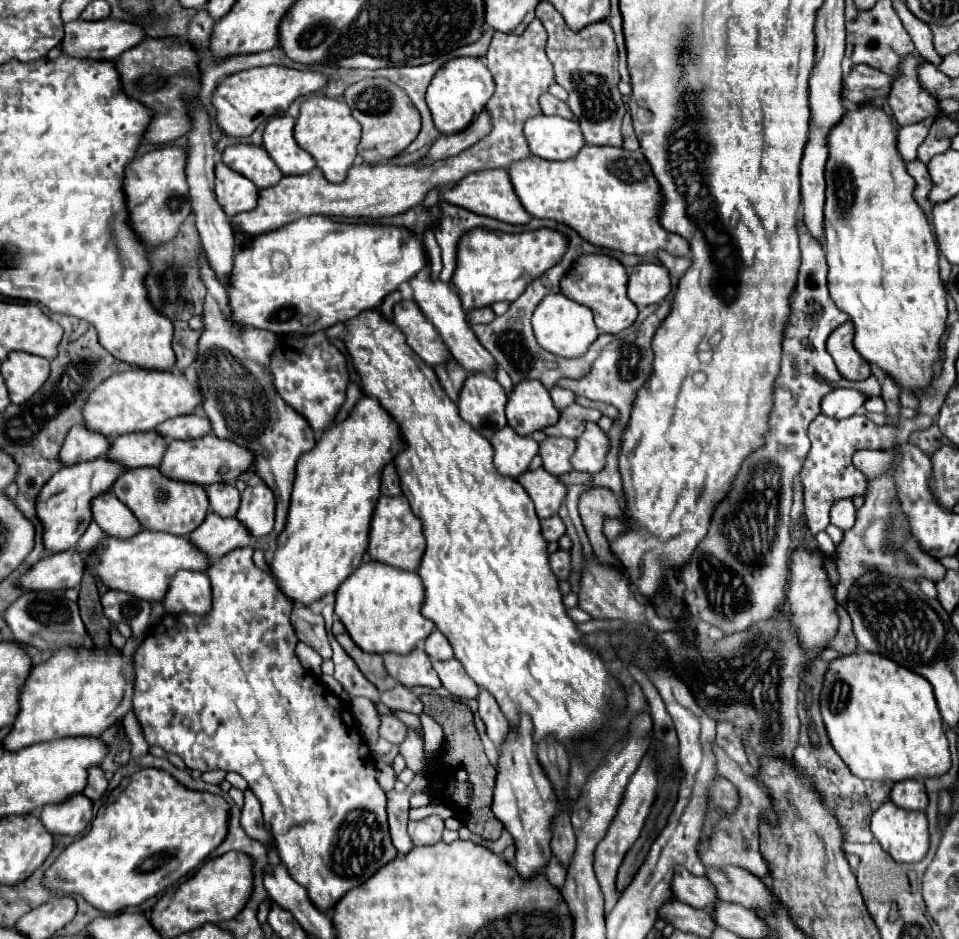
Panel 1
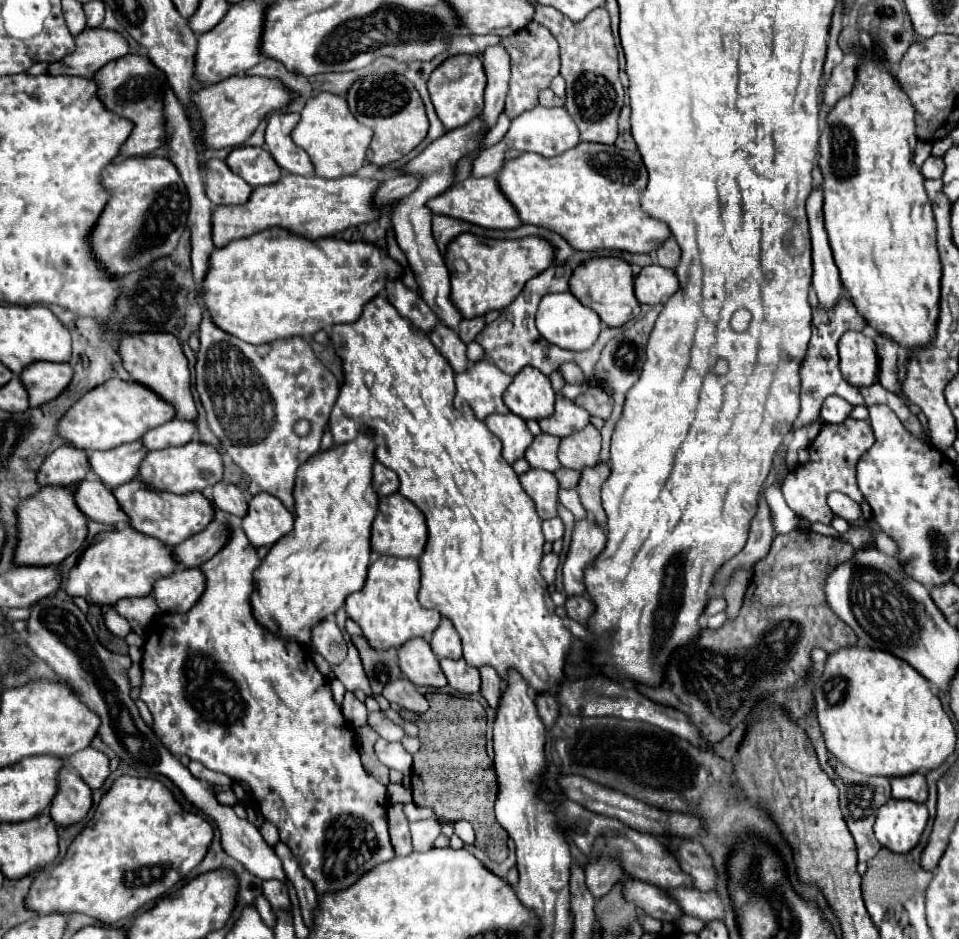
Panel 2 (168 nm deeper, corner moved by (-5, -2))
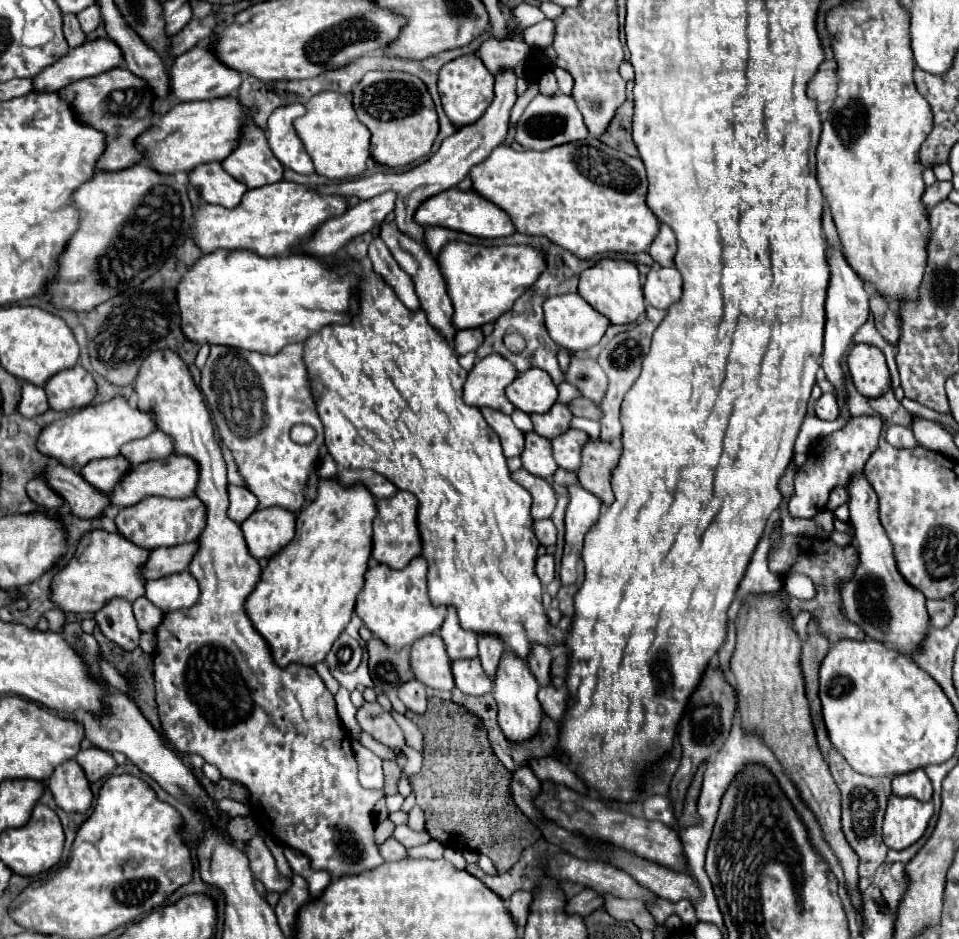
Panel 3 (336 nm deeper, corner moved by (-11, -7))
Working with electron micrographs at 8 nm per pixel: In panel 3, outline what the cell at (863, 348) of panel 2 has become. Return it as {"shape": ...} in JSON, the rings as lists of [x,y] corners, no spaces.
{"shape":[[[856,344],[848,354],[848,368],[852,384],[866,398],[878,398],[892,388],[886,358],[876,346]]]}

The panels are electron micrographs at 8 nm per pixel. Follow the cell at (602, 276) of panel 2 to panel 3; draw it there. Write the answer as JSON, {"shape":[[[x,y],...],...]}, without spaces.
{"shape":[[[612,258],[598,260],[592,268],[584,270],[580,274],[578,294],[592,308],[596,308],[602,316],[606,316],[612,324],[632,324],[644,314],[644,296],[642,296],[640,272],[636,268],[636,264],[632,264],[628,260],[612,260]]]}

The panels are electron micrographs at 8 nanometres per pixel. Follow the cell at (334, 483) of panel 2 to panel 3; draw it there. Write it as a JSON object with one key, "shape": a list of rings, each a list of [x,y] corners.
{"shape":[[[320,480],[318,496],[312,504],[300,510],[296,516],[296,536],[284,552],[270,558],[268,566],[262,570],[260,582],[246,600],[246,614],[256,628],[256,632],[270,646],[272,658],[278,666],[288,666],[300,662],[314,666],[324,660],[334,640],[346,628],[354,612],[356,592],[362,590],[364,574],[368,570],[368,560],[372,552],[372,520],[376,516],[374,496],[368,490],[342,488],[336,480]]]}

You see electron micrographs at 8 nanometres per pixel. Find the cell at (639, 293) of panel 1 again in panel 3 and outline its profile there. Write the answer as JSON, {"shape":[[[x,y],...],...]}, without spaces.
{"shape":[[[652,268],[644,284],[644,298],[660,310],[668,310],[682,296],[682,276],[676,268]]]}

